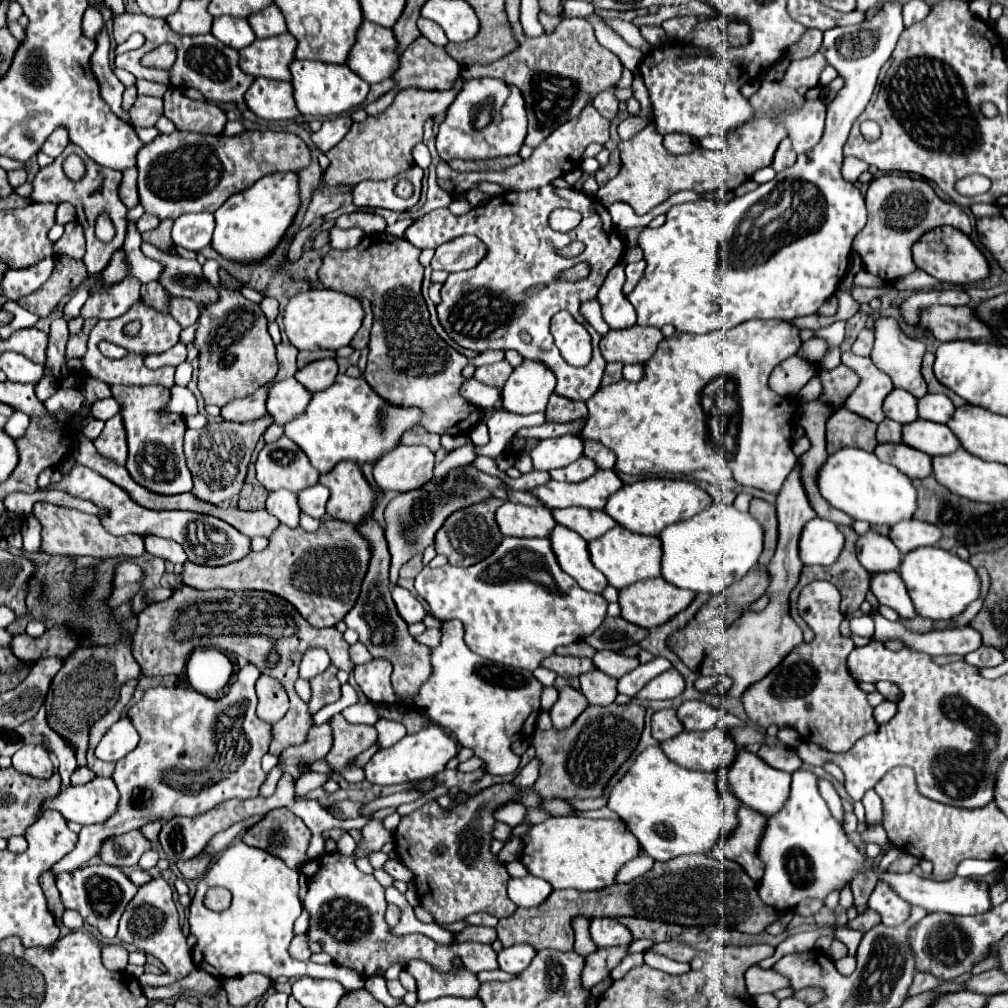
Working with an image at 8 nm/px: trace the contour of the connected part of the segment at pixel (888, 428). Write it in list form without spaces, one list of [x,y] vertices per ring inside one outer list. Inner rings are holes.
[[[884,419],[878,425],[876,439],[878,439],[878,443],[902,443],[902,425],[896,421]]]

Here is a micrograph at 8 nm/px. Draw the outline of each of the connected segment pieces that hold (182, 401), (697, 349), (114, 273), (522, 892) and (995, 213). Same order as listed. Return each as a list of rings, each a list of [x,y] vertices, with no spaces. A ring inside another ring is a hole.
[[[174,385],[170,389],[170,403],[166,407],[166,411],[170,413],[180,413],[184,417],[190,417],[190,415],[196,415],[198,413],[198,401],[194,397],[194,393],[188,389],[188,387],[180,387],[180,385]]]
[[[746,321],[742,325],[736,325],[734,329],[716,329],[716,331],[710,331],[710,333],[704,333],[704,335],[692,335],[692,333],[684,333],[680,337],[674,337],[674,339],[664,339],[660,345],[658,345],[658,351],[654,353],[654,357],[648,361],[646,365],[646,373],[644,373],[644,379],[638,381],[638,383],[628,383],[628,381],[618,381],[614,385],[608,385],[608,387],[600,387],[598,393],[590,399],[588,403],[588,413],[590,413],[590,419],[586,423],[586,427],[580,431],[580,437],[586,437],[588,441],[598,441],[602,445],[606,445],[608,449],[612,449],[616,453],[616,465],[614,469],[616,471],[622,471],[622,473],[630,473],[630,475],[652,475],[652,473],[676,473],[676,475],[688,475],[688,473],[694,473],[698,469],[712,469],[712,467],[722,467],[726,461],[726,465],[732,469],[732,475],[734,479],[744,485],[744,487],[756,487],[756,489],[762,489],[766,493],[774,493],[778,495],[782,485],[784,485],[784,479],[788,477],[788,473],[792,471],[794,463],[796,463],[796,455],[792,453],[790,445],[792,445],[792,437],[790,437],[790,431],[792,431],[792,425],[794,425],[794,417],[796,417],[796,409],[798,409],[798,399],[796,397],[790,397],[790,403],[786,397],[780,397],[776,393],[770,393],[768,389],[768,377],[772,373],[772,369],[782,363],[784,359],[788,359],[790,355],[794,355],[800,347],[800,337],[798,337],[798,329],[786,321]],[[716,377],[724,377],[726,379],[726,385],[722,387],[724,393],[720,393],[720,403],[724,403],[726,399],[730,401],[728,405],[728,427],[732,427],[732,439],[734,439],[734,453],[732,457],[728,459],[726,457],[726,451],[722,447],[716,447],[712,441],[710,441],[710,435],[708,435],[708,425],[706,425],[706,413],[702,409],[702,389]]]
[[[122,249],[112,255],[112,261],[110,261],[110,265],[102,271],[102,277],[104,277],[104,281],[108,281],[108,283],[118,283],[118,281],[122,281],[122,279],[126,277],[126,263],[124,263],[124,251],[122,251]]]
[[[526,875],[522,879],[508,881],[508,897],[518,907],[536,907],[552,893],[552,885],[540,877]]]
[[[978,203],[978,205],[972,205],[972,213],[974,213],[978,219],[982,219],[982,217],[1000,217],[1000,215],[1002,215],[1002,207]]]

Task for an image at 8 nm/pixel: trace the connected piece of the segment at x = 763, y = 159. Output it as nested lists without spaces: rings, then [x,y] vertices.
[[[750,121],[748,125],[742,125],[740,129],[728,135],[730,147],[724,151],[696,149],[686,155],[670,155],[664,149],[662,137],[656,133],[654,123],[650,123],[636,137],[618,143],[622,169],[614,179],[610,179],[604,187],[598,189],[596,197],[606,207],[616,201],[622,201],[628,203],[638,215],[644,215],[682,189],[690,189],[696,193],[708,193],[716,189],[732,191],[744,181],[748,181],[754,171],[772,163],[774,151],[784,137],[786,129],[774,121]]]

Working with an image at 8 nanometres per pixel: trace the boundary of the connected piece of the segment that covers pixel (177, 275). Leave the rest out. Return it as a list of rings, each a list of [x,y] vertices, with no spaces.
[[[142,243],[142,251],[146,257],[162,263],[164,269],[158,281],[164,285],[166,291],[180,295],[180,297],[188,297],[196,301],[200,307],[214,303],[218,299],[216,289],[212,289],[202,277],[202,265],[196,259],[190,261],[178,255],[164,253],[150,243]]]

